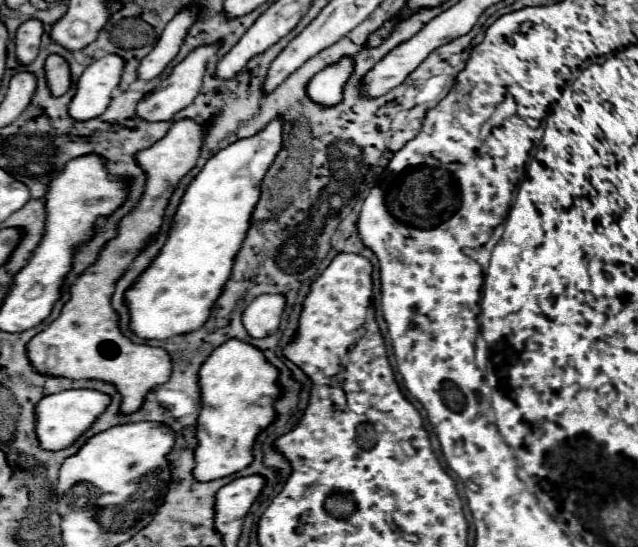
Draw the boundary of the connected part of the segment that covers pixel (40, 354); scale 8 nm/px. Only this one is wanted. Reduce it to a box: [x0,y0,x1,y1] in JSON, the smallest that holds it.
[28,120,204,414]

